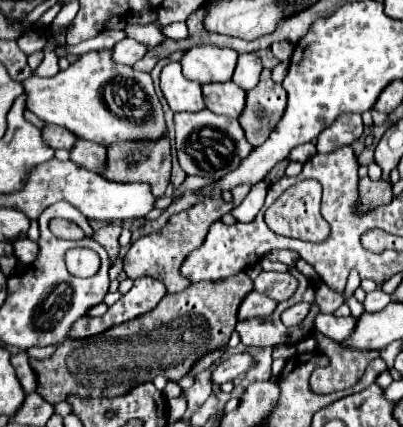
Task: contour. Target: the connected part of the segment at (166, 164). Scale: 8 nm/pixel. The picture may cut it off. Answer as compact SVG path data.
M160 139L158 143L112 143L108 149L108 167L102 177L120 183L144 181L150 183L156 197L162 197L170 183L170 143L168 139Z

